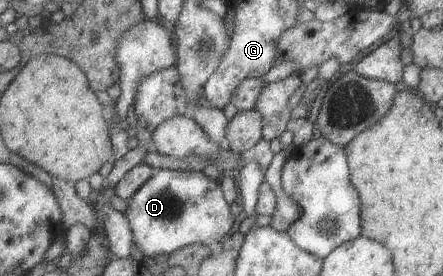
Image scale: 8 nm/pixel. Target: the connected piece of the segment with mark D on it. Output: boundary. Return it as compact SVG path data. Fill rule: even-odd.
M160 169L128 201L125 214L131 221L138 248L153 258L195 244L213 246L224 241L240 221L235 219L222 182L213 180L205 171L177 169Z

